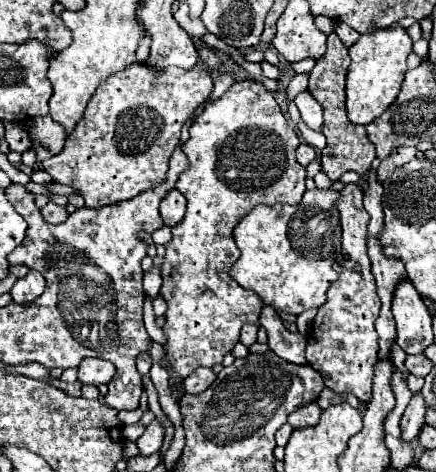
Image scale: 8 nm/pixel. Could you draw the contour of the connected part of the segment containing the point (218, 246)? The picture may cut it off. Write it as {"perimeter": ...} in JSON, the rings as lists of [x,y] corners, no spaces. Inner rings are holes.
{"perimeter":[[[245,80],[245,82],[235,82],[221,98],[209,102],[205,106],[205,110],[195,118],[195,122],[191,124],[189,128],[189,142],[185,142],[181,148],[183,152],[187,154],[189,162],[191,162],[191,168],[187,168],[181,176],[179,176],[179,182],[177,182],[177,190],[187,198],[187,214],[183,218],[183,222],[179,222],[179,226],[173,228],[173,240],[167,244],[167,252],[165,252],[165,262],[163,262],[163,268],[161,268],[161,276],[163,276],[163,288],[161,288],[161,296],[165,298],[167,302],[167,324],[163,326],[163,332],[167,334],[167,360],[169,360],[169,366],[181,374],[183,378],[187,378],[193,370],[197,370],[199,366],[213,366],[213,364],[219,364],[223,360],[223,356],[239,342],[239,332],[241,332],[241,326],[247,324],[247,322],[259,322],[259,314],[261,314],[261,308],[263,308],[263,302],[257,298],[255,292],[251,290],[245,290],[243,286],[239,286],[231,276],[229,276],[229,270],[233,266],[233,262],[239,258],[239,248],[235,246],[235,240],[233,240],[233,228],[241,222],[243,216],[247,216],[257,204],[299,204],[301,202],[301,196],[305,192],[305,168],[297,162],[295,158],[295,150],[297,146],[301,144],[295,128],[289,124],[289,120],[283,116],[279,104],[275,102],[273,94],[261,86],[259,82],[255,80]]]}

